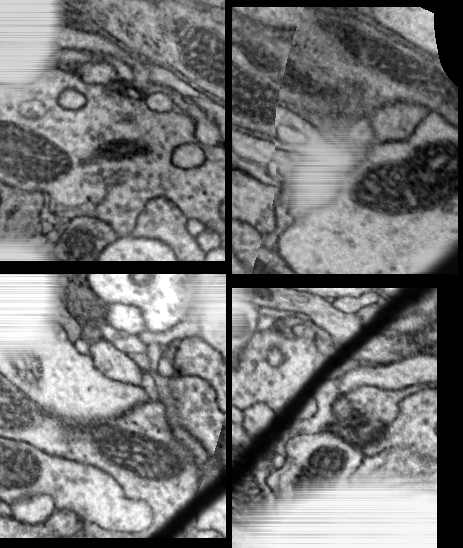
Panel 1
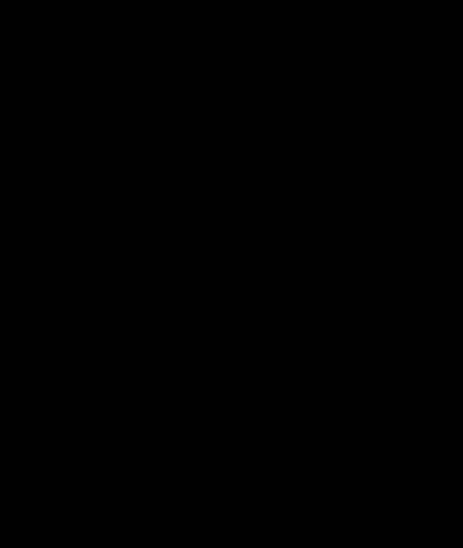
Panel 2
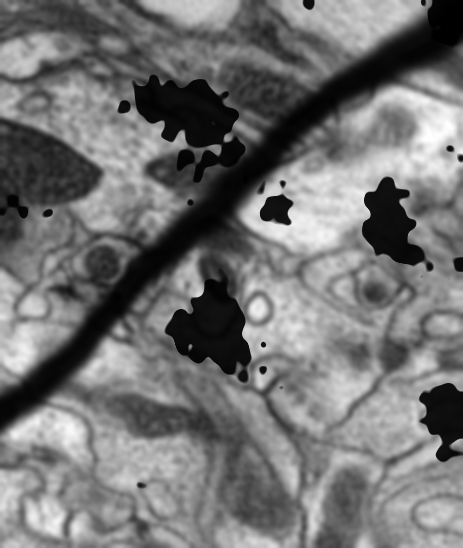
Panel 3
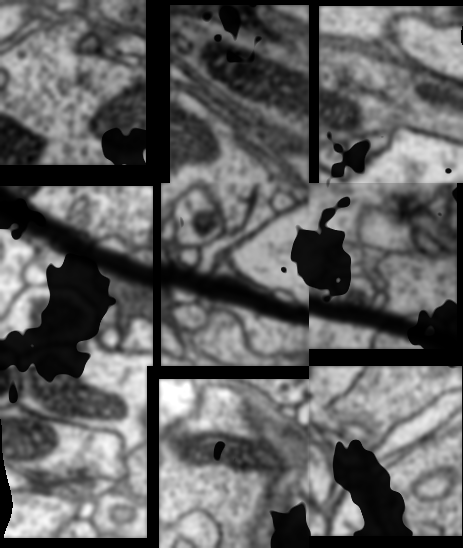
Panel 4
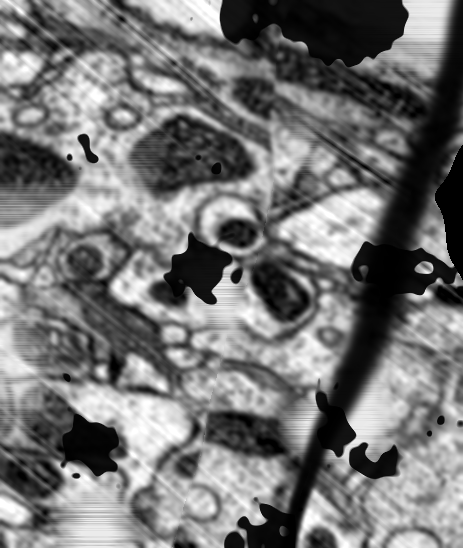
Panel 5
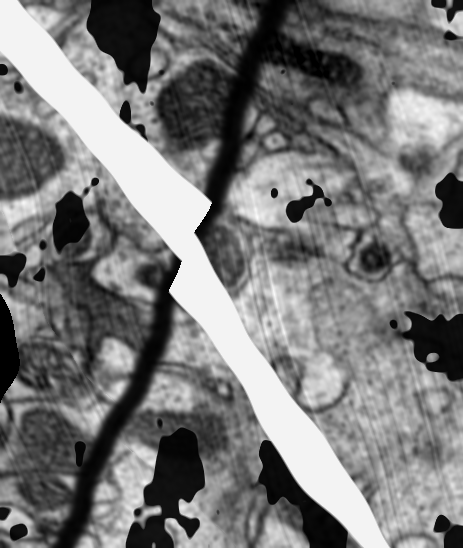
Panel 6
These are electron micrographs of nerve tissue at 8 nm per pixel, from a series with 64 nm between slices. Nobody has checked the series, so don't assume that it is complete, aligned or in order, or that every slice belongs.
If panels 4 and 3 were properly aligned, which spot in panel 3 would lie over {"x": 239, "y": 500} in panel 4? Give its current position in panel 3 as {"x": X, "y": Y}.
{"x": 200, "y": 473}

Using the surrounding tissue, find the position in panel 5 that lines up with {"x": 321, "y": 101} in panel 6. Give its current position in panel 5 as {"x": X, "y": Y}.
{"x": 389, "y": 136}

